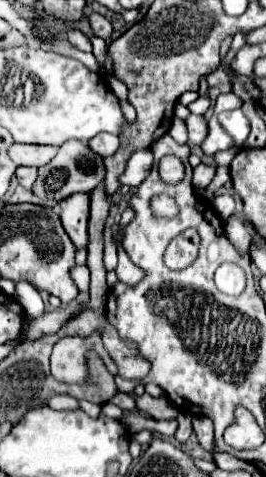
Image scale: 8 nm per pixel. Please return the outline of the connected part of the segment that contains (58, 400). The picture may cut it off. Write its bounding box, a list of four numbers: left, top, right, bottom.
[47,395,79,411]

